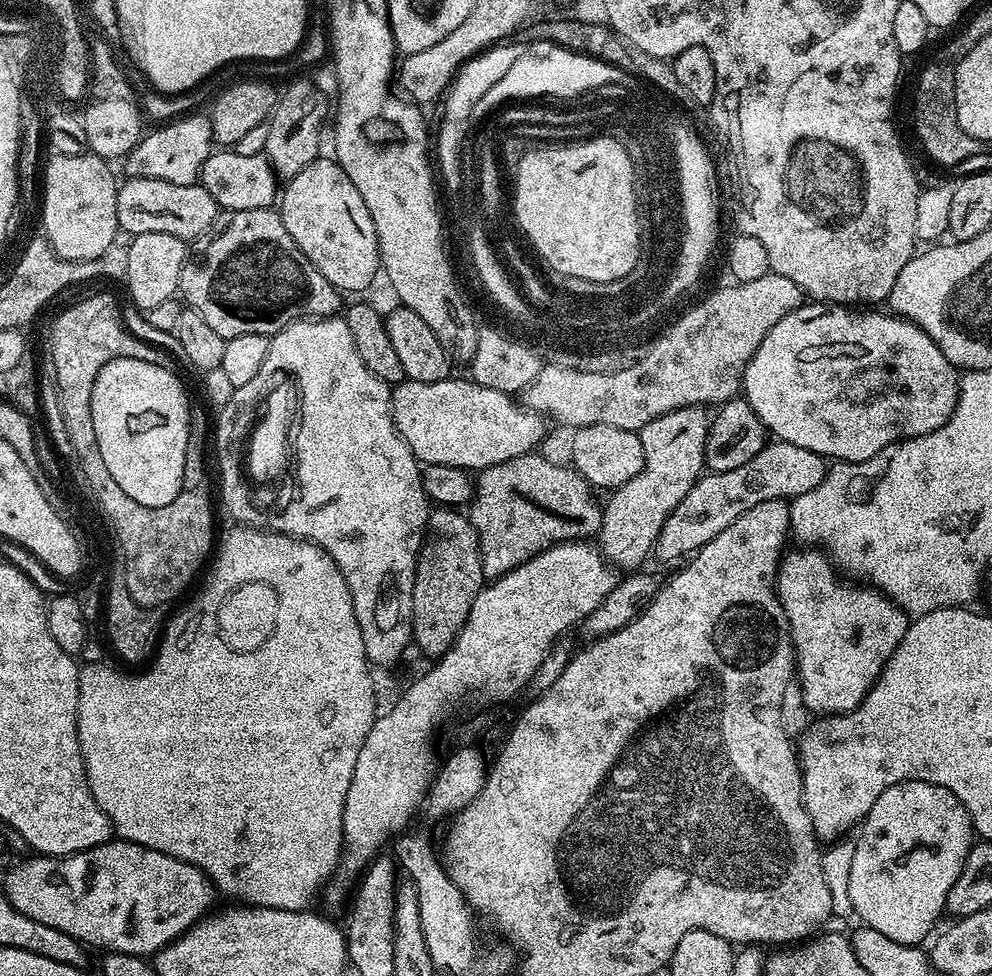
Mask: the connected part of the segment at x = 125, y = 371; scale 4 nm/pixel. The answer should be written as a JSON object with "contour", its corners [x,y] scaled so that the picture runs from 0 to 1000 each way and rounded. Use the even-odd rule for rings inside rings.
{"contour":[[[114,365],[109,368],[101,377],[101,382],[97,384],[96,420],[98,421],[97,440],[101,442],[100,452],[105,458],[106,471],[111,472],[111,478],[114,481],[114,487],[121,492],[121,496],[127,497],[128,504],[133,504],[138,511],[145,512],[145,516],[151,519],[163,519],[168,515],[174,514],[181,504],[186,501],[185,498],[185,474],[188,473],[188,459],[191,447],[192,428],[190,428],[190,406],[185,403],[185,393],[176,385],[173,377],[164,377],[151,371],[143,371],[139,367],[130,365]]]}

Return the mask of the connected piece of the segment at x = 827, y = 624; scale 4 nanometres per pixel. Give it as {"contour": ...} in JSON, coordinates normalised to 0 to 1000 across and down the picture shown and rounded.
{"contour":[[[819,559],[805,564],[807,566],[791,565],[790,573],[786,575],[786,586],[782,590],[782,608],[794,634],[798,664],[802,667],[800,689],[804,694],[810,724],[816,731],[828,735],[851,734],[866,724],[882,704],[893,678],[909,658],[917,632],[890,607],[848,589],[830,565]]]}

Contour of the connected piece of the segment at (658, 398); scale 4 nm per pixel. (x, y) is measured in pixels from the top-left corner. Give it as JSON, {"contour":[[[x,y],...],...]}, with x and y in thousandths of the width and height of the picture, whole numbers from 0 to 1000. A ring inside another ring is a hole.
{"contour":[[[777,277],[760,289],[738,289],[735,292],[735,295],[726,295],[723,299],[716,300],[711,307],[704,308],[702,313],[699,310],[693,318],[688,319],[676,339],[669,343],[667,352],[660,357],[660,361],[633,378],[619,382],[593,382],[549,372],[542,387],[538,387],[538,391],[534,391],[526,403],[528,417],[535,418],[553,431],[561,430],[565,434],[574,434],[574,440],[577,441],[610,434],[644,443],[651,436],[651,432],[659,432],[659,428],[675,424],[675,420],[715,416],[714,414],[725,416],[739,409],[747,401],[750,380],[756,367],[760,367],[764,355],[768,355],[768,346],[772,346],[772,342],[776,342],[776,338],[780,338],[780,334],[784,334],[784,330],[788,330],[792,322],[806,315],[808,298],[800,289],[796,289],[796,285],[788,285],[788,281]]]}

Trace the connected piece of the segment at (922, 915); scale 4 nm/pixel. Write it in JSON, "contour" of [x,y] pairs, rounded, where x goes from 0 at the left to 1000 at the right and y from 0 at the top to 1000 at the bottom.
{"contour":[[[910,799],[908,803],[897,805],[897,809],[893,809],[889,814],[889,818],[885,818],[885,822],[881,822],[881,826],[877,826],[877,834],[873,834],[873,838],[866,845],[865,853],[867,858],[862,858],[861,864],[861,887],[857,887],[857,924],[859,925],[859,933],[865,940],[868,948],[885,953],[889,957],[893,957],[893,961],[901,961],[901,965],[909,965],[910,967],[926,968],[927,963],[931,963],[935,959],[935,954],[944,947],[944,942],[949,938],[953,938],[956,929],[956,917],[962,908],[962,904],[966,904],[966,900],[972,890],[972,884],[976,878],[976,872],[982,864],[982,853],[980,851],[980,839],[976,837],[974,826],[970,826],[966,822],[966,818],[962,814],[958,814],[956,807],[950,805],[942,805],[938,801],[929,801],[928,799]]]}

